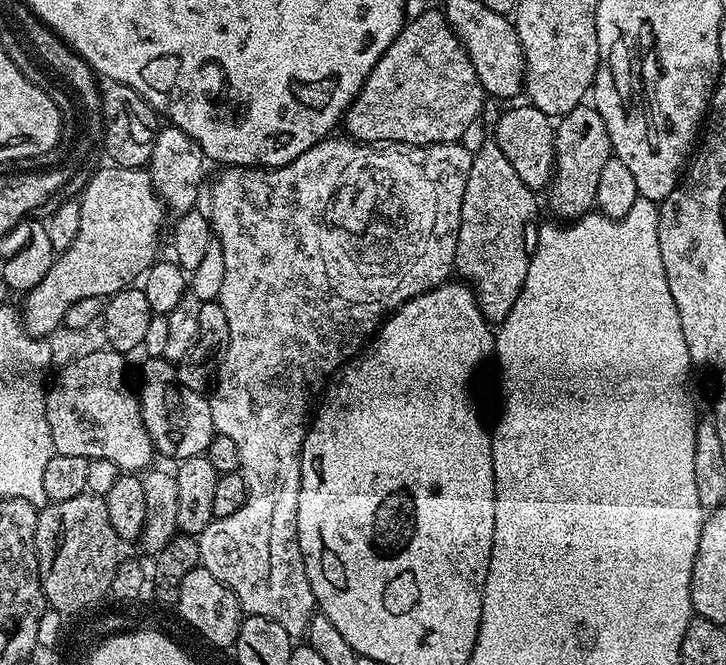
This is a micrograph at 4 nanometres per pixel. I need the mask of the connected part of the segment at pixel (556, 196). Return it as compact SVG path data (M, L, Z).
M588 102L559 117L554 131L556 162L552 170L552 182L546 189L546 195L553 214L561 216L559 218L561 221L571 222L593 211L602 166L606 166L606 162L613 159L612 143L606 130L606 122L602 122L602 114L598 114L598 110Z

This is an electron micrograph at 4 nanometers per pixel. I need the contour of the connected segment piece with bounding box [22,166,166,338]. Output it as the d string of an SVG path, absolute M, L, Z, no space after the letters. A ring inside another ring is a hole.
M97 167L78 196L82 210L78 238L74 238L67 250L53 259L50 270L46 270L46 278L42 278L42 282L38 282L38 286L31 288L23 297L24 329L31 336L51 337L51 332L63 325L66 310L70 310L70 306L74 306L74 302L79 302L82 298L107 298L124 288L133 287L157 259L156 239L159 238L160 227L164 224L166 205L154 190L147 167L107 167Z

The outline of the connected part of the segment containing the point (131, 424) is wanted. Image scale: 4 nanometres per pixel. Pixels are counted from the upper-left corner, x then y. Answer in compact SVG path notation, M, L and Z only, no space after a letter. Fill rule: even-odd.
M103 351L88 352L70 361L56 381L55 376L51 381L44 397L44 417L50 426L52 447L58 456L105 460L114 462L121 473L140 474L153 463L152 439L140 418L137 393L128 385L125 353Z

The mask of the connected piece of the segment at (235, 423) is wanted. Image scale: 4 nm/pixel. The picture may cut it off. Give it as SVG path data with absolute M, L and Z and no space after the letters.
M325 138L316 144L310 150L306 150L298 158L291 160L289 164L284 164L281 168L266 168L263 166L228 166L223 169L224 172L212 184L212 201L206 207L207 215L212 222L212 231L215 239L218 241L222 250L222 258L226 261L226 274L222 278L222 290L218 303L222 306L222 310L226 310L226 322L230 326L230 338L228 339L228 348L224 351L222 363L219 365L220 377L216 380L216 389L210 392L208 396L208 405L210 406L210 414L212 415L212 427L216 432L221 432L229 436L234 442L238 442L238 458L240 459L240 470L244 475L246 482L246 490L248 497L242 506L242 510L230 514L230 518L214 518L210 522L210 526L206 526L206 530L202 530L198 537L200 541L200 564L206 570L210 570L210 574L214 574L214 578L218 578L218 582L222 582L230 591L236 595L236 601L240 603L241 609L249 616L261 616L262 618L270 618L274 622L278 622L278 626L282 626L282 630L286 630L286 634L290 634L293 638L300 638L307 633L308 624L311 622L314 613L317 611L316 599L310 590L310 578L306 578L306 566L304 565L304 555L298 546L298 494L300 493L300 447L304 441L304 433L306 431L306 421L310 416L310 408L308 412L308 391L311 388L325 387L324 379L335 377L337 373L345 367L346 362L351 361L375 337L379 327L384 323L386 317L395 312L410 298L414 298L418 294L430 291L439 284L445 283L453 275L454 265L456 263L456 243L458 242L458 230L460 229L460 215L462 214L462 194L466 194L466 178L470 174L470 166L472 165L473 153L467 152L463 147L463 143L455 144L422 144L419 146L409 146L407 144L397 144L395 146L373 146L371 144L362 144L353 142L351 139L332 140L333 138Z

